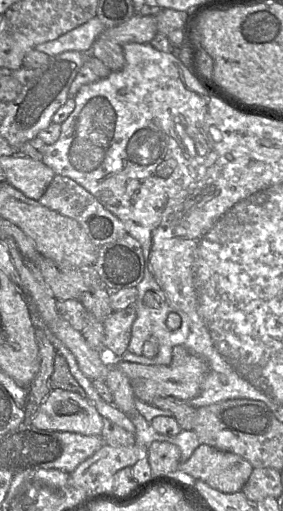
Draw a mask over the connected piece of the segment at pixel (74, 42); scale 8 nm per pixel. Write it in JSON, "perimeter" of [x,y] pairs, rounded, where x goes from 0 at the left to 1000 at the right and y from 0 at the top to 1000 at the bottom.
{"perimeter":[[[332,31],[304,45],[216,68],[201,76],[127,88],[120,96],[170,110],[194,110],[230,100],[318,104],[336,78],[371,57],[353,37]]]}

